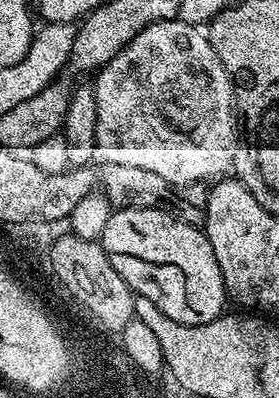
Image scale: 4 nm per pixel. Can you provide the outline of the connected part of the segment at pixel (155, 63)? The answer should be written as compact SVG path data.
M154 22L151 26L142 29L109 64L97 71L98 80L95 80L93 85L96 96L94 141L105 161L112 164L124 164L128 168L148 168L148 172L156 172L159 176L164 176L164 180L175 184L202 184L207 181L205 178L217 179L227 173L226 169L228 171L231 169L236 151L240 146L240 130L236 125L236 103L234 101L235 85L230 81L230 74L224 68L224 64L216 56L209 37L203 31L201 34L198 30L201 29L197 25L188 22Z

